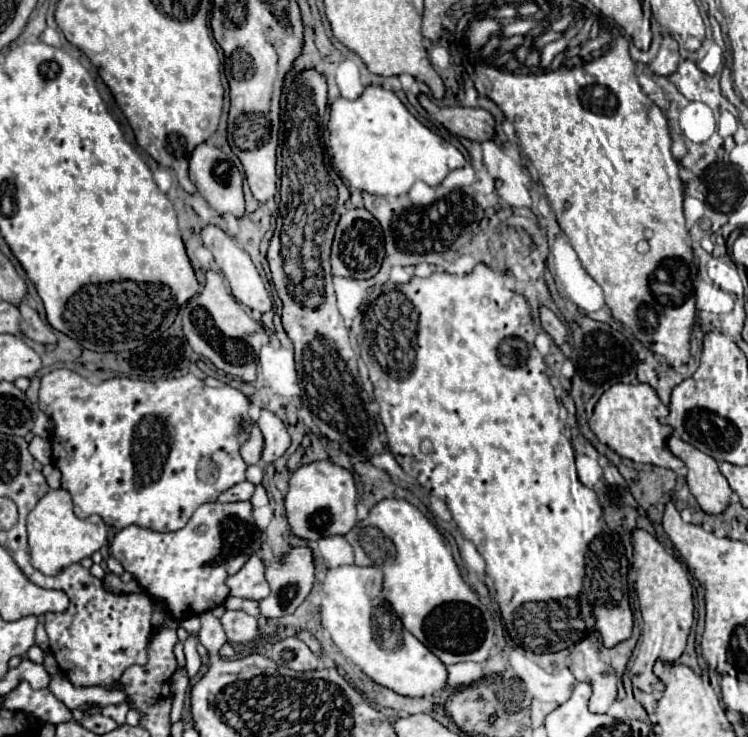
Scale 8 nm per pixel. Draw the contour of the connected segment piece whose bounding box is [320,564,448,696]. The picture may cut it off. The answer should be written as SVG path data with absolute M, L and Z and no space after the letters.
M378 566L330 568L320 586L320 622L340 652L374 682L402 696L428 696L446 686L446 666L402 626L390 602L382 598L382 578Z

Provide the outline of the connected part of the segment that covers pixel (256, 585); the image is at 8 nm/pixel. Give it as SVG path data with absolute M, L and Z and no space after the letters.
M256 554L250 556L250 560L244 564L240 572L236 572L226 580L226 586L230 588L230 596L256 602L260 602L270 594L270 586L264 578L264 564Z

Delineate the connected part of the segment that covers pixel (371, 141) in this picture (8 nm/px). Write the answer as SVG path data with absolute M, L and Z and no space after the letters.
M368 86L358 100L338 98L330 106L328 130L334 168L350 186L376 196L400 196L418 180L438 186L448 172L466 164L458 148L420 124L400 98L382 86Z

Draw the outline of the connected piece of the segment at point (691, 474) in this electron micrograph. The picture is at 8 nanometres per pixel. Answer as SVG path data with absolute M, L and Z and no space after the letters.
M676 436L668 438L668 448L676 458L680 458L686 464L688 488L694 494L700 508L706 514L724 512L730 504L732 488L728 486L726 476L720 472L718 462Z

